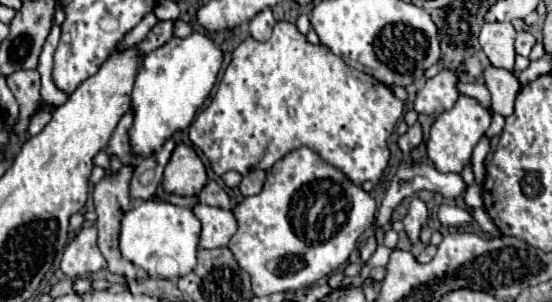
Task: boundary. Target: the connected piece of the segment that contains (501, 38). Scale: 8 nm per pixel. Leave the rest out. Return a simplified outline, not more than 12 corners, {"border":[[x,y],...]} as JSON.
{"border":[[485,23],[479,35],[491,65],[513,71],[515,27]]}

